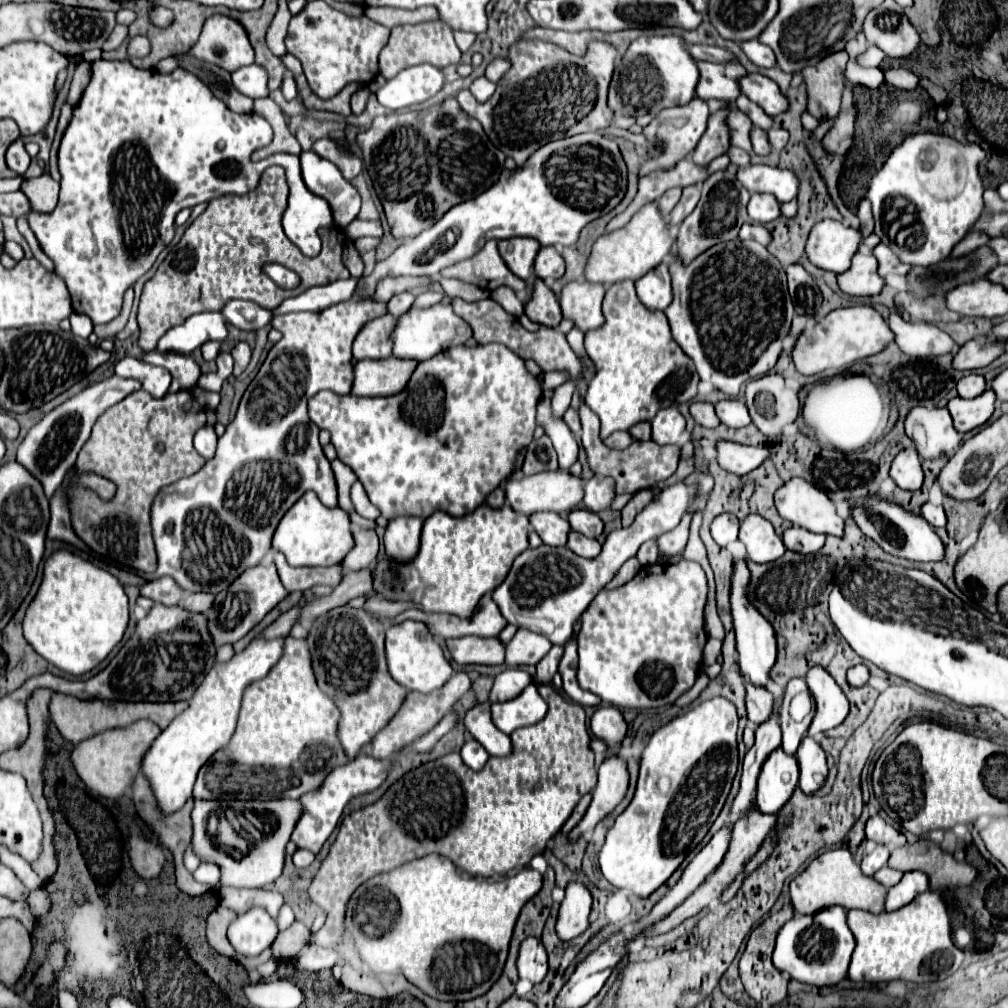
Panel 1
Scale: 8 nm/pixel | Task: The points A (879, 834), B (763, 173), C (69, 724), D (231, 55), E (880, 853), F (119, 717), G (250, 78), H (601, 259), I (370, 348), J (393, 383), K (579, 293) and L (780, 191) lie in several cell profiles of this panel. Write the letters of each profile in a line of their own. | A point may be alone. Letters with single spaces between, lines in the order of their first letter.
A
B L
C F
D
E
G
H
I
J
K

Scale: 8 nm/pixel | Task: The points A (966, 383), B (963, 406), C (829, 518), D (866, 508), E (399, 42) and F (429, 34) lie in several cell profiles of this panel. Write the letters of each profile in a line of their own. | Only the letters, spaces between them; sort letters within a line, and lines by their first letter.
A
B
C
D
E F

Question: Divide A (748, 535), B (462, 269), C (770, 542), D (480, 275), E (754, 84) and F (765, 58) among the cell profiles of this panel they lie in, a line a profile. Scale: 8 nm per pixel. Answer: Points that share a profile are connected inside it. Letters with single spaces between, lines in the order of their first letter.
A C
B D
E
F

